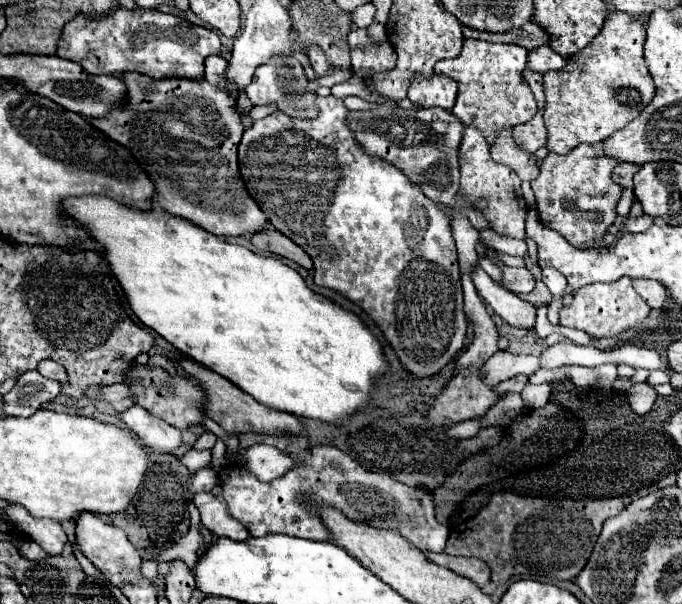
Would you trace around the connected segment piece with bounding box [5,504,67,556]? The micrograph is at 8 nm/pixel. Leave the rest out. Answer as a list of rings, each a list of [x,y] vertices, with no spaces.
[[[7,504],[5,512],[13,520],[13,526],[23,536],[35,540],[51,556],[61,554],[63,546],[67,544],[67,536],[59,522],[49,520],[49,518],[33,518],[33,516],[25,514],[25,510],[21,510],[21,506],[13,506],[13,504]]]

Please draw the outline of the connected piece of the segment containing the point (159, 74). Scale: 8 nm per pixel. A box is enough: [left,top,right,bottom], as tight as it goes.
[57,6,221,80]

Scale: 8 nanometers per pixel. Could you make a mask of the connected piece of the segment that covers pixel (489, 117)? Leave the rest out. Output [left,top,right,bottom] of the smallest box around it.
[435,40,537,144]

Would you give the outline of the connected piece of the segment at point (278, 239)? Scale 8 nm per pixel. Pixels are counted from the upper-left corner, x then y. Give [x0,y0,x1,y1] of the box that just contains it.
[251,226,313,270]

